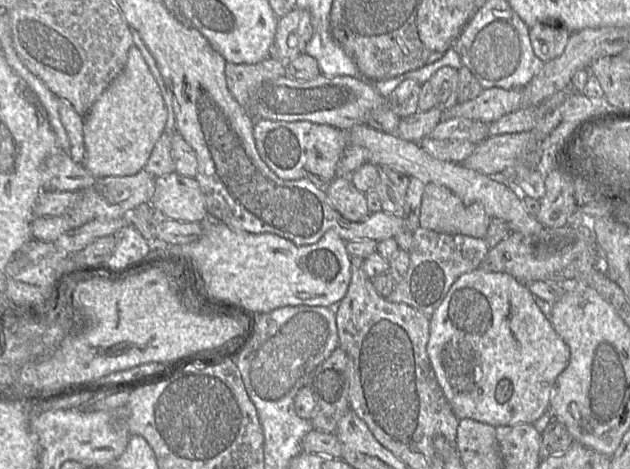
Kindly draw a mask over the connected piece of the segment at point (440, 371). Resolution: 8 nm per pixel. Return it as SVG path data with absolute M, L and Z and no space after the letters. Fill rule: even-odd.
M481 266L459 276L449 289L442 303L429 317L430 337L427 344L427 354L437 381L458 419L470 418L494 427L534 424L537 419L550 410L550 401L554 393L557 378L565 370L570 361L570 348L558 335L550 320L543 314L535 298L525 283L520 282L510 274L493 272Z

